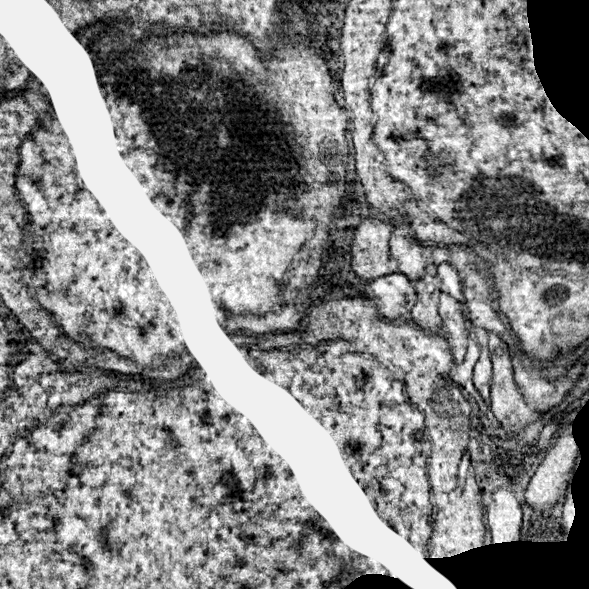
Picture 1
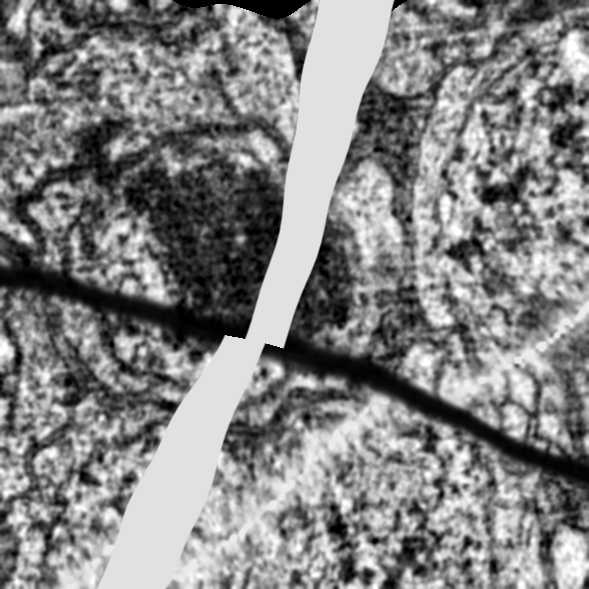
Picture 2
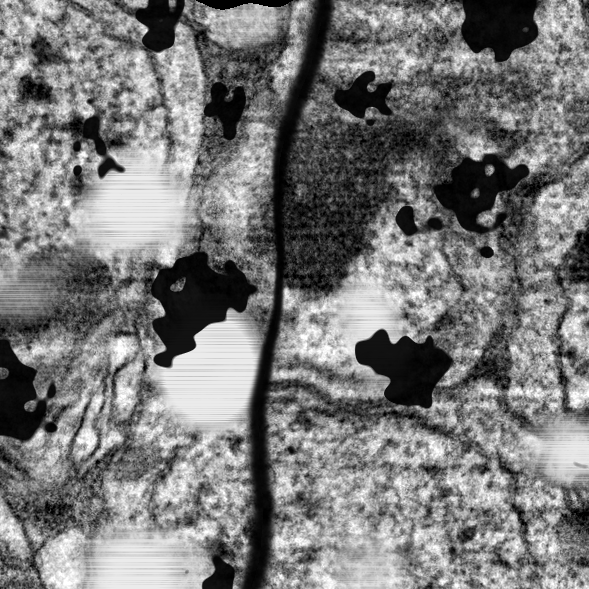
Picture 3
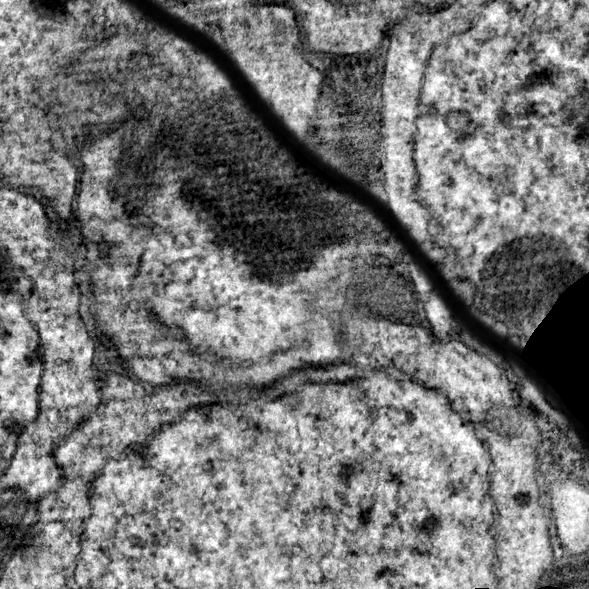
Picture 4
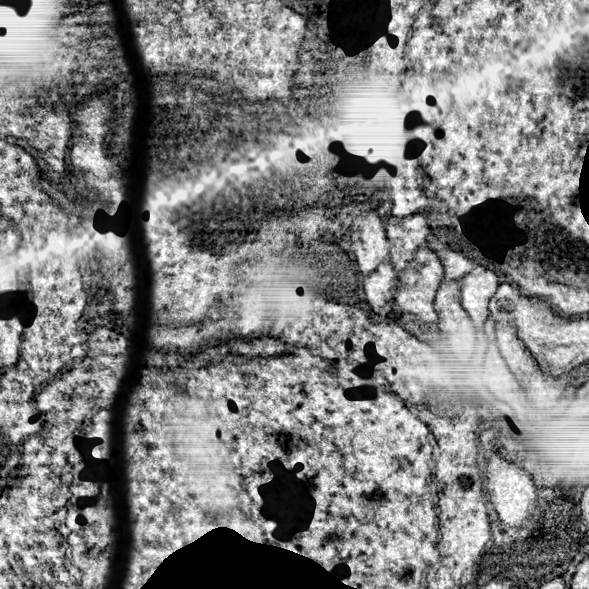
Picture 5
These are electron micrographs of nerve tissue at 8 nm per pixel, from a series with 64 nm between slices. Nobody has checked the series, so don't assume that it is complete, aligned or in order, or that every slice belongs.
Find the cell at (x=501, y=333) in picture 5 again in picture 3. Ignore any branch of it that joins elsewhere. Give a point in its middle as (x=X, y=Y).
(x=49, y=464)

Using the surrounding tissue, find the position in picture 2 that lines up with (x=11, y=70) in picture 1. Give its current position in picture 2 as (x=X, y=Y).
(x=57, y=145)

